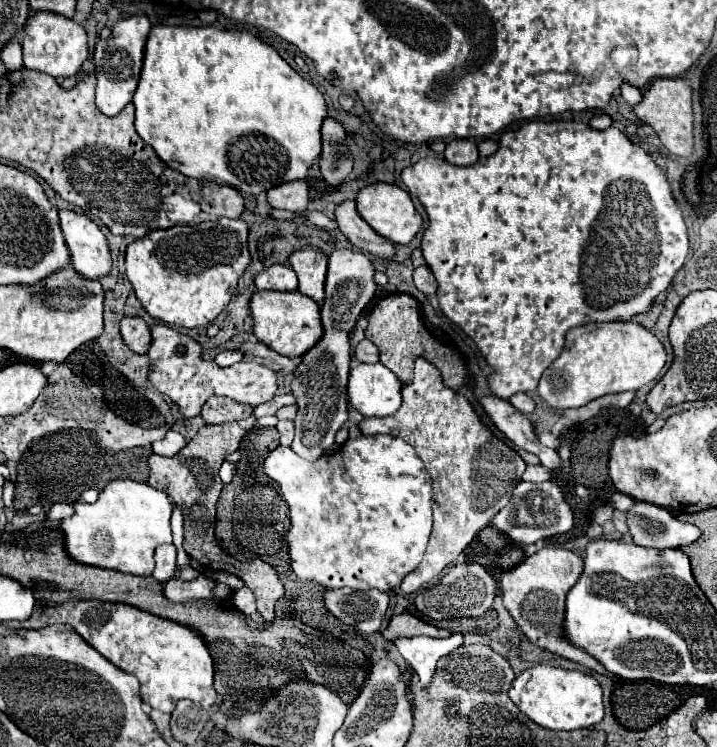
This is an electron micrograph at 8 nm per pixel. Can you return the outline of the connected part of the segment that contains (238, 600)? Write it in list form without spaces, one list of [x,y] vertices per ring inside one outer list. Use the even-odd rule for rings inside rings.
[[[247,587],[235,591],[235,595],[233,595],[233,605],[235,605],[237,611],[241,611],[243,615],[249,615],[249,617],[253,617],[255,611],[257,611],[257,609],[255,609],[255,595],[253,595]]]

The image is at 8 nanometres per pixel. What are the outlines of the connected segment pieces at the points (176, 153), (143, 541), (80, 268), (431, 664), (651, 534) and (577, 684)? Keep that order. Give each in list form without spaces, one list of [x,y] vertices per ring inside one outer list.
[[[157,25],[151,29],[147,45],[145,45],[145,59],[143,59],[143,71],[137,85],[137,91],[133,95],[135,105],[135,129],[139,137],[145,143],[151,143],[155,153],[175,171],[183,173],[185,177],[199,179],[199,181],[213,181],[219,185],[229,185],[243,195],[259,195],[267,189],[273,189],[277,185],[289,183],[289,181],[303,181],[307,179],[307,171],[313,165],[313,161],[321,155],[321,123],[327,113],[327,103],[319,89],[303,79],[299,73],[291,69],[291,65],[265,41],[251,35],[249,31],[225,31],[217,27],[167,27]]]
[[[131,479],[109,481],[95,503],[75,503],[75,513],[61,525],[69,555],[85,565],[117,569],[131,575],[151,575],[157,545],[171,543],[171,501],[163,491]]]
[[[59,211],[61,229],[73,257],[73,267],[83,277],[99,279],[111,271],[111,253],[99,225],[85,213]]]
[[[455,633],[446,639],[429,639],[429,637],[413,637],[413,639],[397,639],[393,641],[397,651],[403,659],[415,669],[421,687],[429,683],[435,673],[435,665],[441,655],[447,655],[460,647],[463,643],[463,634]]]
[[[645,501],[633,503],[625,523],[633,543],[653,549],[679,549],[701,537],[701,531],[691,523],[681,523],[667,509]]]
[[[535,665],[523,671],[511,683],[511,701],[537,725],[551,731],[573,731],[593,727],[603,719],[601,685],[593,675],[581,671],[567,671],[549,665]]]

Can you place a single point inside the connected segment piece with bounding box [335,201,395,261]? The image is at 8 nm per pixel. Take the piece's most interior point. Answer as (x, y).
(358, 231)

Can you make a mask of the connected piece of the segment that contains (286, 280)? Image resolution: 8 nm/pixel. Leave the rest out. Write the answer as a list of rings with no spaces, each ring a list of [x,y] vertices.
[[[271,265],[263,273],[255,277],[255,287],[259,291],[295,291],[297,289],[297,275],[289,265]]]

